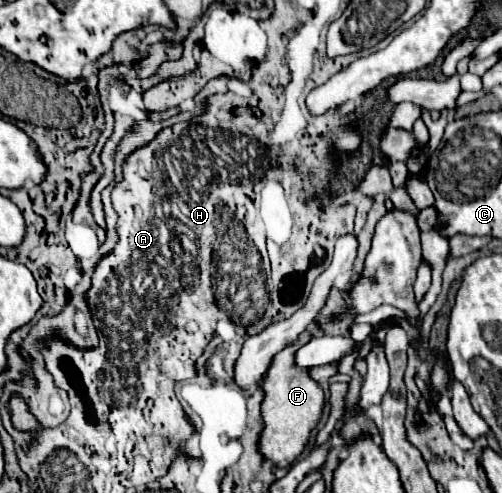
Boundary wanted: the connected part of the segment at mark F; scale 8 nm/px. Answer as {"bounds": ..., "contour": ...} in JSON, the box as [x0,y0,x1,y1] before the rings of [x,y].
{"bounds":[259,331,325,467],"contour":[[[303,331],[293,345],[285,347],[281,353],[273,357],[273,363],[263,379],[265,401],[261,405],[261,415],[265,421],[265,429],[261,433],[259,449],[265,455],[265,459],[277,463],[279,467],[291,465],[305,451],[311,431],[319,423],[325,407],[325,391],[321,389],[321,385],[315,379],[311,379],[309,369],[295,365],[295,351],[305,343],[309,343],[311,339],[313,333]]]}

